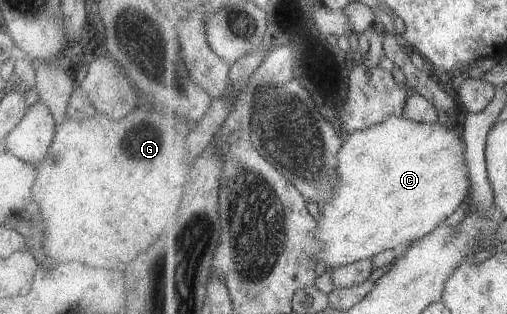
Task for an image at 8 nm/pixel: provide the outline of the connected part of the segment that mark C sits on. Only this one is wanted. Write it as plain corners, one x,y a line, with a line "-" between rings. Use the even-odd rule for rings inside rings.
462,111
462,117
460,117
458,121
451,123
449,127
445,127
442,123
439,123
438,120
435,124
431,124
431,122
417,122
417,120
411,120
411,118
405,115
390,116
381,124
350,133
340,152
338,170
339,192
337,192
337,188
335,188
333,204
327,202
327,204
323,206
321,218
319,218
319,224
317,224
317,240
321,240
321,244
323,244
323,250
317,254
317,262
320,260
323,261
328,270
339,268
339,266
347,266
347,264
373,258
375,254
379,254
379,252
383,252
383,250
387,250
387,248
398,251
403,246
409,246
417,240
423,240
423,238
431,234
433,230
445,225
445,221
461,206
461,202
467,198
468,194
471,194
472,190
471,176
469,174
469,160
468,157
465,156
468,151
467,144
465,144
464,137
457,131
457,123
462,122
464,115

